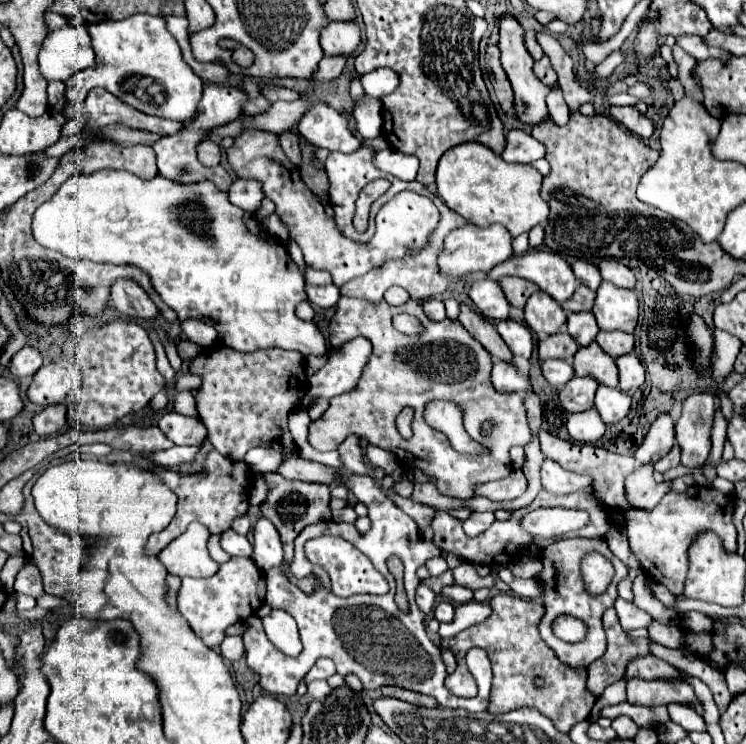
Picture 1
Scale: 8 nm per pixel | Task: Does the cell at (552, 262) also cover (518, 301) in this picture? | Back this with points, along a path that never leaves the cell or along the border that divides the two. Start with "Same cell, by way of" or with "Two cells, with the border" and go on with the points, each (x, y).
Two cells, with the border (498, 280), (500, 279), (500, 277), (506, 275), (521, 277), (522, 279), (527, 279), (528, 281), (535, 283), (539, 287), (539, 290)

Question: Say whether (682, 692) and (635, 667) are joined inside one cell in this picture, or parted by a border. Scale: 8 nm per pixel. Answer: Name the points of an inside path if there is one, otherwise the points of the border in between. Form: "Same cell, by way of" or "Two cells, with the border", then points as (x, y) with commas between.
Two cells, with the border (627, 680), (633, 678), (647, 680), (672, 680), (681, 678)

